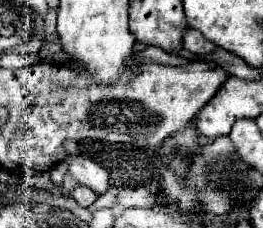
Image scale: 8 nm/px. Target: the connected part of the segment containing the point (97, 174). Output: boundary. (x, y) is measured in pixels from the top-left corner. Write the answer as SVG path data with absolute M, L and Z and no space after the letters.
M66 155L62 161L68 165L68 175L72 175L80 185L86 185L98 193L108 189L108 173L92 159L82 155Z

